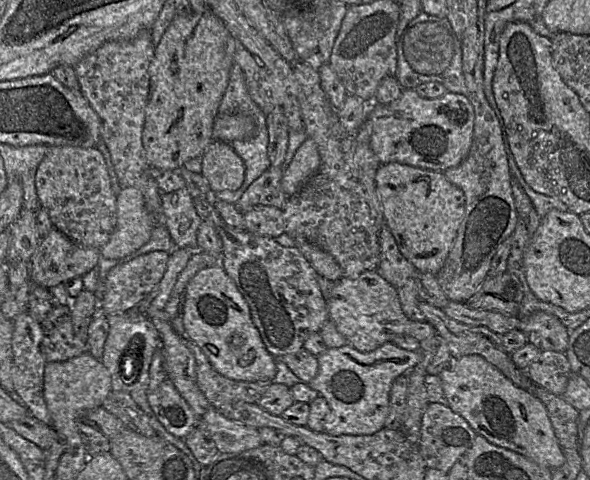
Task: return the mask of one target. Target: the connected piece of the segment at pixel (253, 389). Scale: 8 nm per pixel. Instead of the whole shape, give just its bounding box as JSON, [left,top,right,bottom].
[185,336,271,413]

